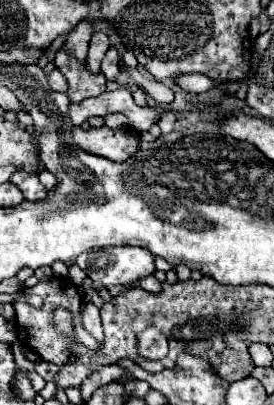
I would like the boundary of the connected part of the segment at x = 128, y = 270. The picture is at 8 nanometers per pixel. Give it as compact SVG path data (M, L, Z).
M106 248L106 268L86 268L84 272L88 278L108 288L114 284L136 282L148 274L154 274L156 268L154 268L154 256L144 248Z

